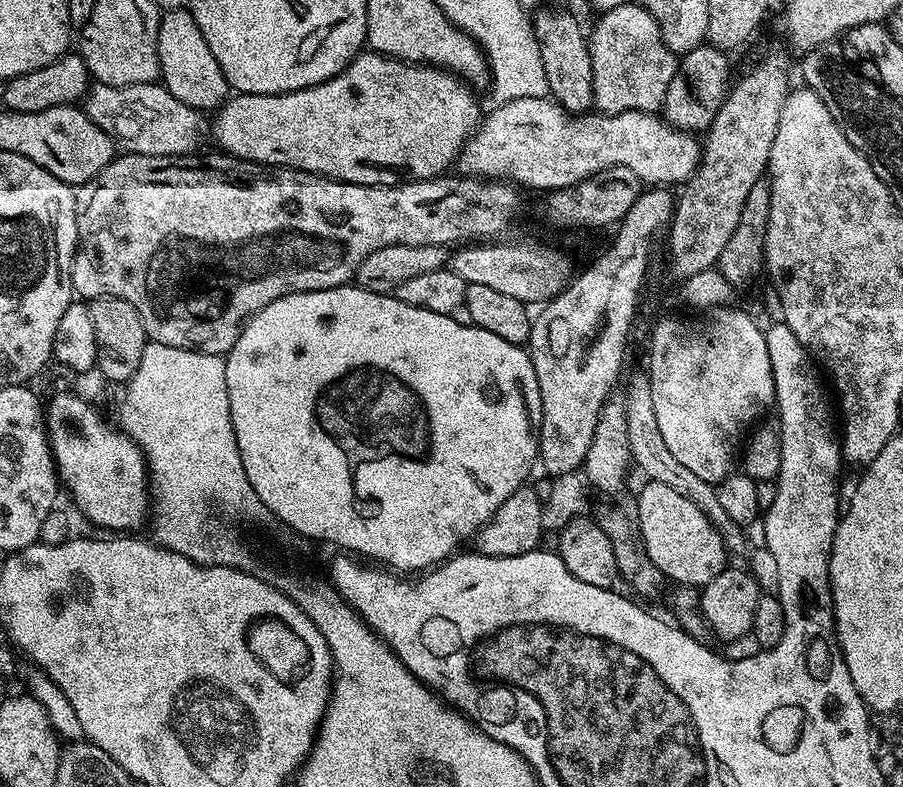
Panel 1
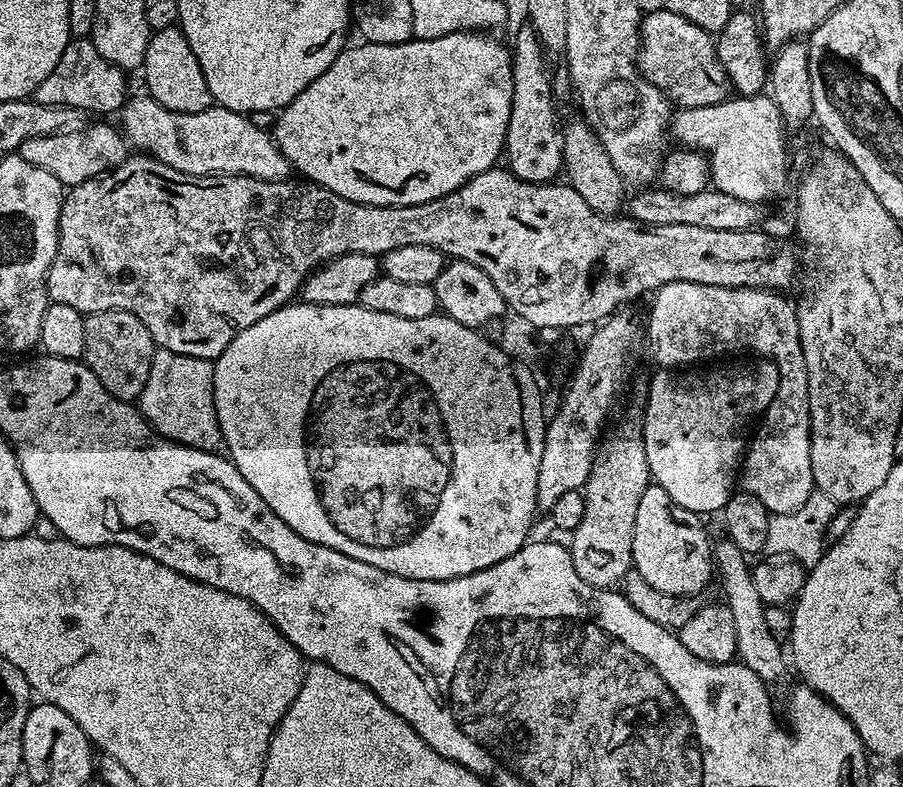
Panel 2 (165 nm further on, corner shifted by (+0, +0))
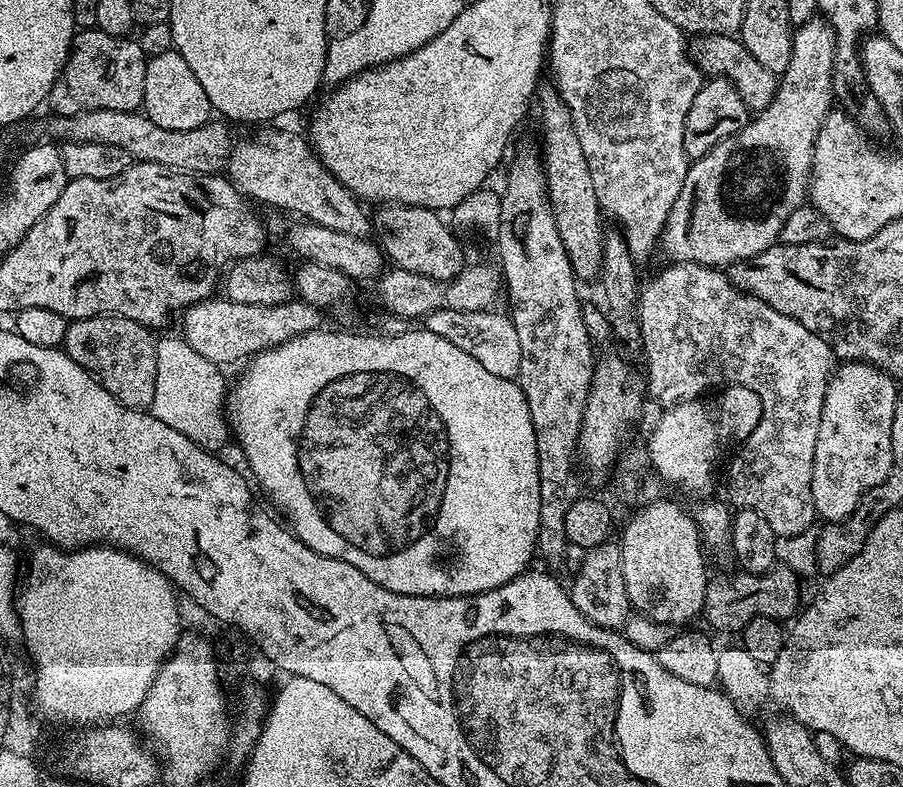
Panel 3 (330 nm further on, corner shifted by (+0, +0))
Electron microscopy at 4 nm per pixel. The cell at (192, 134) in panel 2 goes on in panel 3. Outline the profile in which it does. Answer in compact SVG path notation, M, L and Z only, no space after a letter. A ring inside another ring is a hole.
M260 132L249 140L233 143L226 165L227 179L239 192L257 205L269 204L284 212L297 212L305 221L338 230L342 234L367 237L370 216L364 213L365 205L351 190L344 188L315 152L311 143L296 132Z

